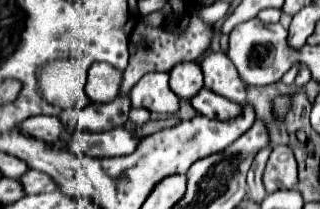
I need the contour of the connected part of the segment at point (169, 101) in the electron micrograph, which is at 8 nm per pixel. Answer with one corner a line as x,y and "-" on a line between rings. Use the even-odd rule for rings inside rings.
147,73
129,91
133,107
149,109
151,113
169,113
179,111
179,97
169,87
169,73

